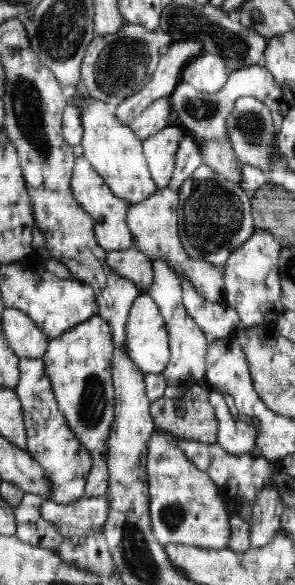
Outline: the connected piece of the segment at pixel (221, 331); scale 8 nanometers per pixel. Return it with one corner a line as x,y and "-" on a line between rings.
182,279
181,287
186,312
198,324
208,340
232,337
240,324
238,313
234,309
206,300
189,280

